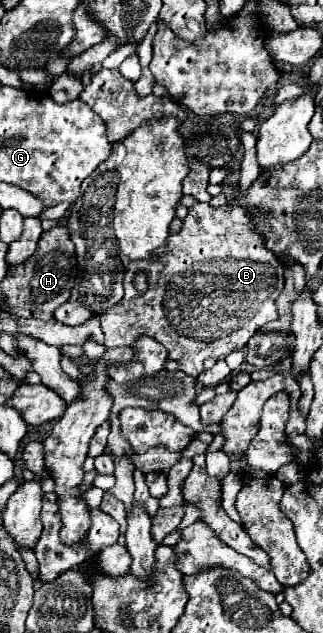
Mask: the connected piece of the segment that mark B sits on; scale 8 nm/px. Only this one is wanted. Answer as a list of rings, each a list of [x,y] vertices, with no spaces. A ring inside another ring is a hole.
[[[196,203],[194,207],[190,207],[188,211],[188,217],[184,219],[182,223],[182,229],[178,233],[172,233],[170,235],[170,251],[166,251],[166,255],[162,259],[158,259],[158,263],[130,263],[130,267],[126,267],[126,279],[124,279],[124,299],[122,303],[118,303],[116,307],[104,311],[100,315],[100,323],[102,323],[102,331],[106,335],[106,347],[122,347],[122,345],[134,345],[140,337],[150,337],[150,339],[156,339],[158,343],[162,343],[166,349],[168,349],[168,357],[178,361],[180,363],[180,369],[186,373],[186,375],[192,375],[192,377],[198,377],[202,373],[202,363],[204,359],[212,357],[212,359],[224,359],[228,353],[232,351],[240,351],[246,347],[248,339],[260,329],[264,327],[268,321],[274,321],[278,319],[278,307],[276,307],[276,299],[278,295],[282,293],[282,287],[284,287],[284,269],[280,267],[276,255],[266,247],[264,243],[264,237],[256,231],[254,227],[254,221],[250,221],[250,215],[248,211],[244,211],[242,207],[238,205],[232,205],[232,203],[226,203],[222,207],[212,207],[210,203]],[[138,271],[146,271],[146,277],[148,277],[148,289],[146,293],[138,293],[136,287],[134,287],[134,277]]]

